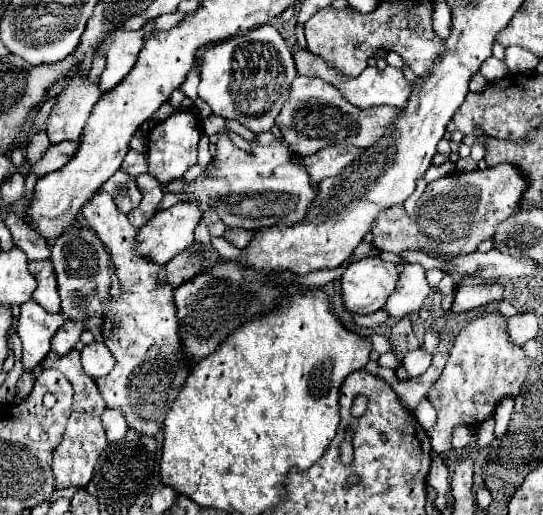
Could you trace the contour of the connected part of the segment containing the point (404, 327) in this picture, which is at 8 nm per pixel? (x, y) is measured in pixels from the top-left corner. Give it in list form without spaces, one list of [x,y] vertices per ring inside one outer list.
[[[401,319],[399,323],[393,325],[389,343],[391,343],[391,351],[393,351],[393,355],[397,355],[399,361],[407,355],[407,351],[417,349],[417,347],[421,345],[421,343],[417,341],[417,337],[413,335],[411,321],[409,321],[409,319]]]

